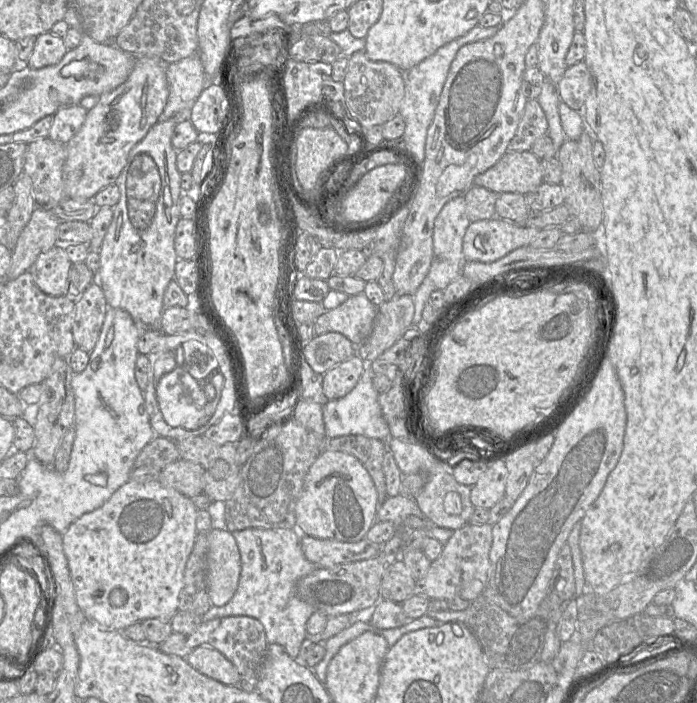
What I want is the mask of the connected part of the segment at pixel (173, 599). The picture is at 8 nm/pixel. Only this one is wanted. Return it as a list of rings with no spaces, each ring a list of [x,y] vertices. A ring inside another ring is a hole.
[[[158,480],[146,483],[128,481],[122,485],[99,508],[85,513],[74,521],[62,535],[62,545],[68,561],[68,568],[73,582],[76,603],[89,621],[94,621],[104,630],[123,631],[126,627],[145,619],[158,619],[170,622],[178,611],[179,594],[183,587],[184,571],[187,560],[198,534],[196,529],[197,508],[192,499],[178,491],[161,484]]]

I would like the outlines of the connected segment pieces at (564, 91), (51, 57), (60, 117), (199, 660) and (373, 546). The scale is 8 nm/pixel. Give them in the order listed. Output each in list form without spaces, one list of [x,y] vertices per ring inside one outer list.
[[[584,61],[567,67],[556,84],[560,100],[571,109],[581,112],[591,90],[591,74]]]
[[[51,32],[42,33],[36,38],[34,49],[27,61],[27,65],[33,69],[55,65],[61,61],[67,51],[64,38]]]
[[[81,105],[58,110],[53,116],[48,137],[55,142],[66,145],[80,131],[87,112]]]
[[[199,646],[192,650],[185,659],[201,674],[227,686],[235,686],[240,680],[235,666],[212,647]]]
[[[301,535],[301,548],[305,558],[316,567],[333,567],[343,563],[367,560],[376,556],[381,545],[362,539],[342,542]]]

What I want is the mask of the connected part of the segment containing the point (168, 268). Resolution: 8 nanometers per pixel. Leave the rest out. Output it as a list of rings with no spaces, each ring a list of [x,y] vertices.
[[[178,119],[158,121],[130,151],[127,163],[116,181],[120,199],[113,208],[112,222],[99,251],[100,268],[97,281],[108,307],[128,312],[140,328],[159,328],[159,320],[164,310],[164,292],[174,279],[178,260],[175,251],[175,230],[181,219],[179,200],[184,192],[180,187],[181,173],[176,166],[177,151],[171,143],[173,131],[178,123]]]

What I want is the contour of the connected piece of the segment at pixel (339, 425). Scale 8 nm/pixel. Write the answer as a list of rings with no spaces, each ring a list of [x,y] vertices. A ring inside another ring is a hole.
[[[367,365],[356,386],[345,396],[328,400],[322,406],[323,421],[328,439],[344,435],[364,435],[388,443],[390,430],[378,402],[379,394],[373,387],[373,374]]]

